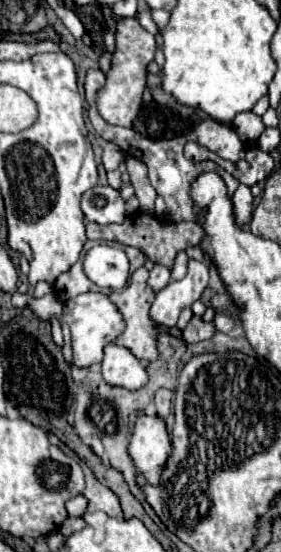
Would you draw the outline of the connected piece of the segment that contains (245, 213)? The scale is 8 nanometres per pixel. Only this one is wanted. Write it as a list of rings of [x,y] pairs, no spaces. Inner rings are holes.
[[[239,185],[237,191],[233,193],[233,215],[235,215],[235,223],[237,225],[247,225],[251,221],[251,213],[253,213],[253,195],[249,191],[247,185]]]

